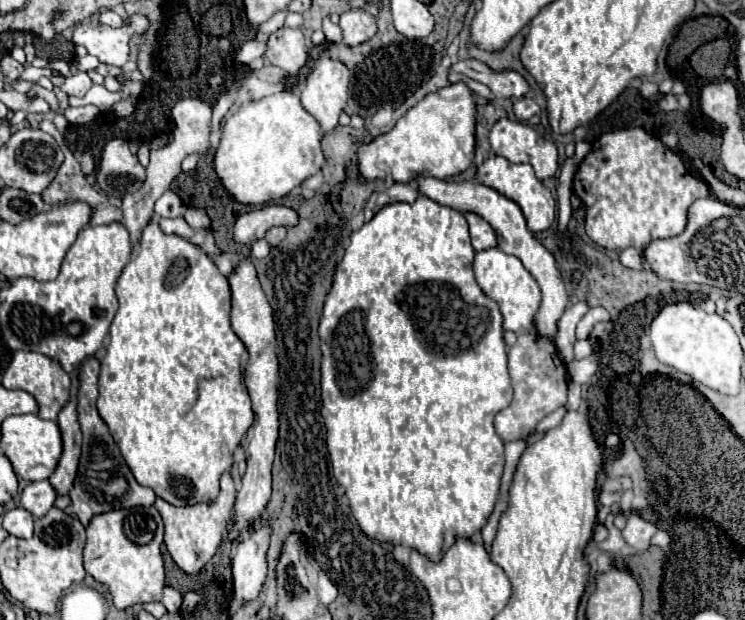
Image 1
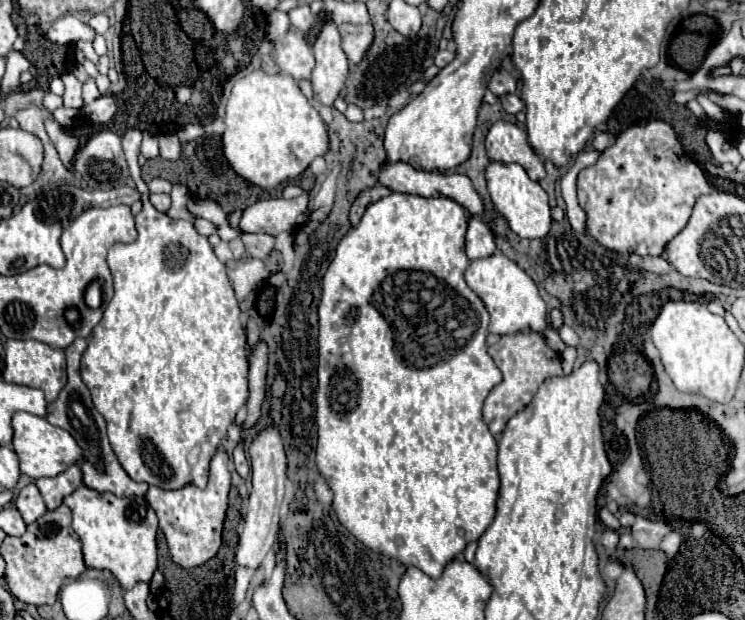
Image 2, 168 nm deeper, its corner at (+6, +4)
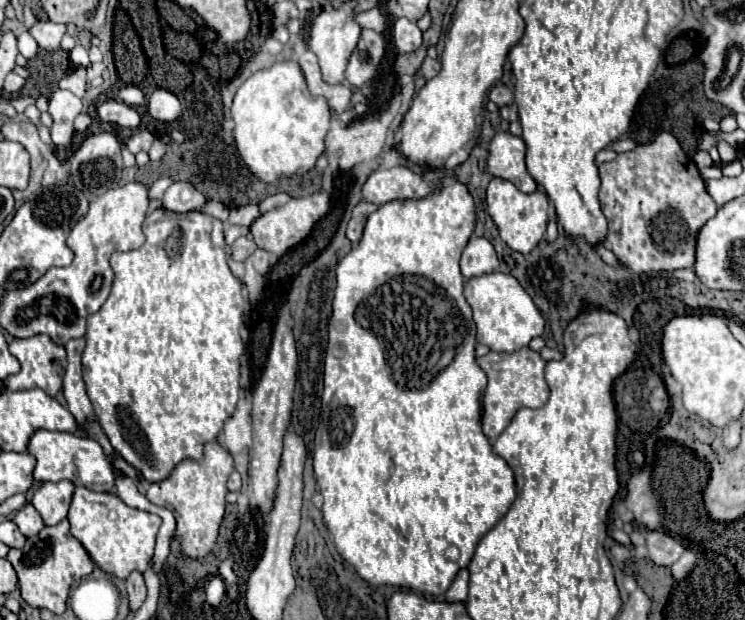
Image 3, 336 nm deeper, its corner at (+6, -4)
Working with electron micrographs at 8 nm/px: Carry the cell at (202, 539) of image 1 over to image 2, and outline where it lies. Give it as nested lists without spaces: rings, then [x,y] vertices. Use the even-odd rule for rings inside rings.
[[[217,449],[217,453],[211,459],[209,481],[205,489],[199,489],[195,485],[185,485],[183,489],[165,491],[165,489],[151,485],[145,495],[149,505],[159,517],[159,527],[167,537],[167,545],[169,545],[173,561],[185,569],[203,565],[221,547],[221,531],[223,531],[223,519],[227,511],[227,495],[231,489],[231,471],[227,467],[227,461],[229,461],[227,453],[223,449]]]

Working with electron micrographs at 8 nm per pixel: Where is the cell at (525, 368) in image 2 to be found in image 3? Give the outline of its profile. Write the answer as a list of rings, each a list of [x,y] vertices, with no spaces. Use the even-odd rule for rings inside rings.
[[[523,347],[515,353],[489,351],[485,357],[477,357],[477,363],[489,379],[485,397],[483,397],[483,419],[481,421],[483,421],[483,433],[493,443],[521,407],[537,409],[541,405],[545,405],[545,401],[549,397],[549,389],[543,379],[543,369],[545,369],[547,361],[537,351]]]

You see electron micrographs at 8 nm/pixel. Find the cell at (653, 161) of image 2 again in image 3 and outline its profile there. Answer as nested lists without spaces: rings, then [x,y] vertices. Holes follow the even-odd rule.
[[[661,131],[651,143],[637,145],[633,151],[627,153],[619,153],[613,161],[599,165],[599,177],[601,177],[599,201],[603,215],[607,217],[607,237],[603,245],[609,251],[613,251],[623,265],[627,265],[635,273],[693,267],[697,231],[717,213],[717,203],[707,193],[693,159],[689,159],[683,153],[673,133]]]

